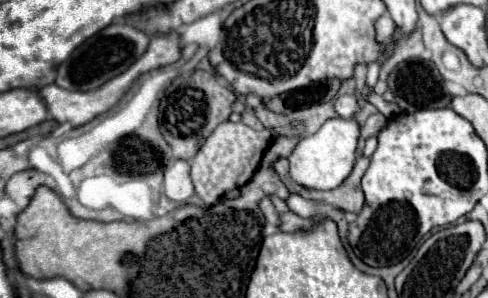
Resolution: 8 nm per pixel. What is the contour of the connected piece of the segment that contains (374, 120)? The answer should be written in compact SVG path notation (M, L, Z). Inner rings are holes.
M376 113L376 115L370 115L370 117L368 117L368 121L362 125L362 131L360 131L362 135L360 135L360 139L358 139L358 155L362 155L362 149L364 149L366 139L372 137L372 135L378 135L380 129L384 129L386 123L388 123L388 121L386 121L386 117L384 117L382 113Z

